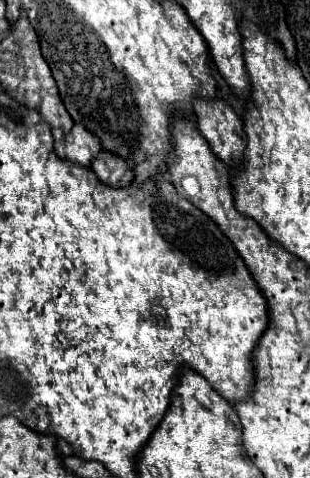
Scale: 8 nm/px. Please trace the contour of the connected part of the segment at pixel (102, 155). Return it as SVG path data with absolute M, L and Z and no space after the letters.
M99 151L99 155L91 161L91 169L111 187L125 187L133 181L133 169L127 165L127 161L109 151Z

